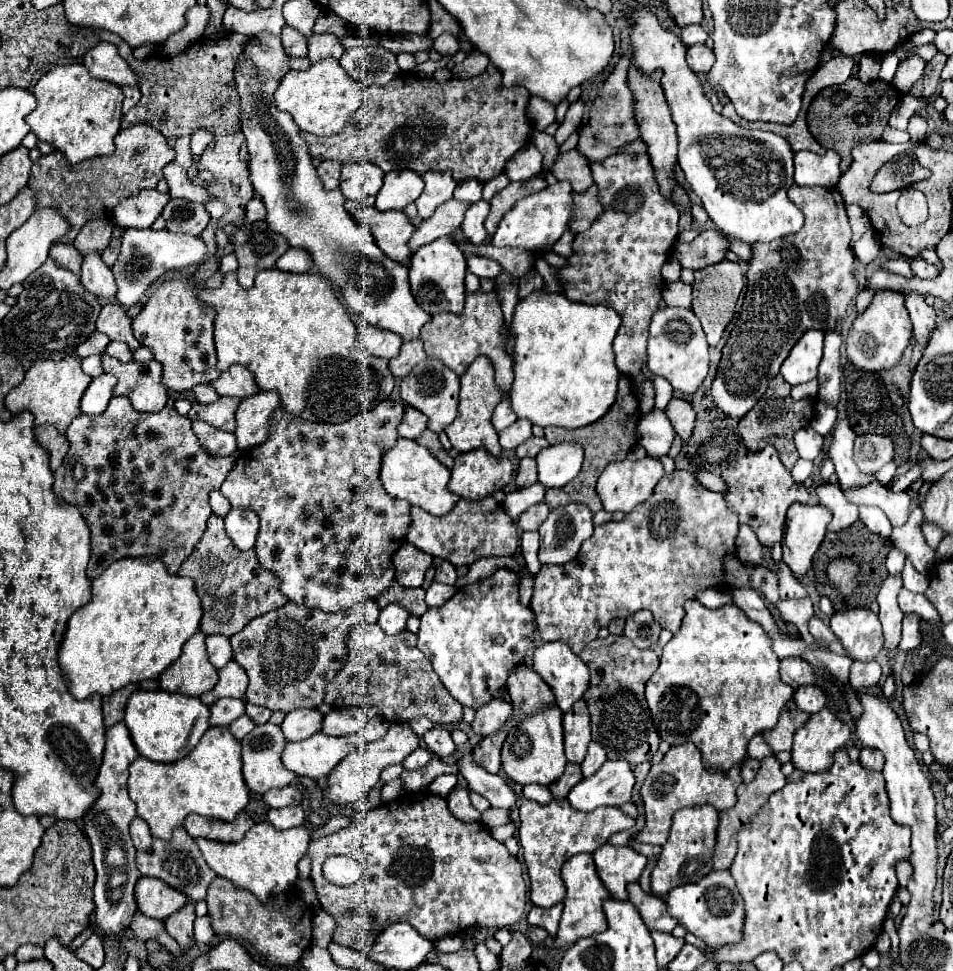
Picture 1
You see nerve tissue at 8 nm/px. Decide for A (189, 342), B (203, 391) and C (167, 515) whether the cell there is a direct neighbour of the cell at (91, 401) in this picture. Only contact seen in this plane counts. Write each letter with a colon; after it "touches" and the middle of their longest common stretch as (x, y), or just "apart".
A: apart
B: apart
C: touches (101, 412)

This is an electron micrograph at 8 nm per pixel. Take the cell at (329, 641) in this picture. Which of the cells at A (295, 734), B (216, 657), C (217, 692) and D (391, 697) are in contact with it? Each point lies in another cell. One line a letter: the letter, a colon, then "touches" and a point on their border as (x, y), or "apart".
A: touches (301, 708)
B: touches (231, 647)
C: touches (245, 673)
D: touches (347, 653)

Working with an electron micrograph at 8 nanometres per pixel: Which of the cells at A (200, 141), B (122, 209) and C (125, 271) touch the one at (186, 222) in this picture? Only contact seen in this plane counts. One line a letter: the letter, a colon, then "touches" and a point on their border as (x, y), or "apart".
A: apart
B: touches (164, 205)
C: touches (182, 232)

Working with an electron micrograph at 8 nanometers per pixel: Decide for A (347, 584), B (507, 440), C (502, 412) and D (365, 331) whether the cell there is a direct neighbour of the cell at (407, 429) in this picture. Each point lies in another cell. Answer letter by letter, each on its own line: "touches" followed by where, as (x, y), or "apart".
A: touches (400, 422)
B: apart
C: apart
D: apart

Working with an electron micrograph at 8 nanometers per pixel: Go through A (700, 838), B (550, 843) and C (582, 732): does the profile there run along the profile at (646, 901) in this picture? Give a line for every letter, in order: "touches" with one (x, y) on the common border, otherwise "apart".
A: touches (657, 896)
B: apart
C: apart

